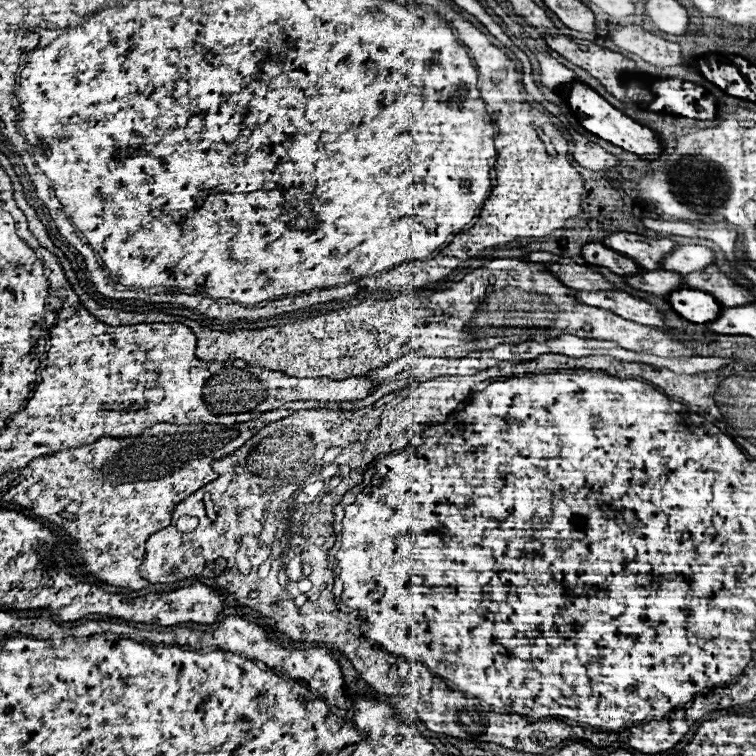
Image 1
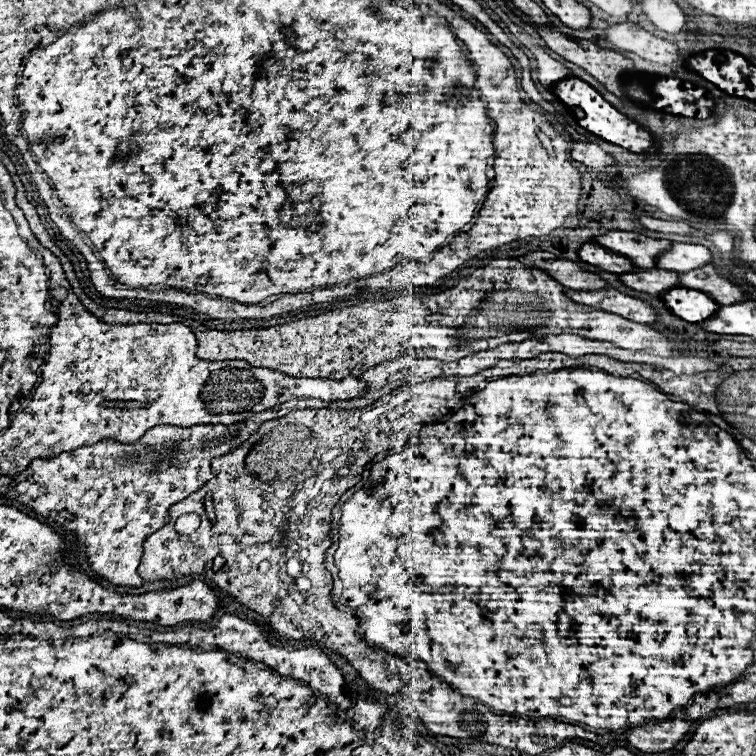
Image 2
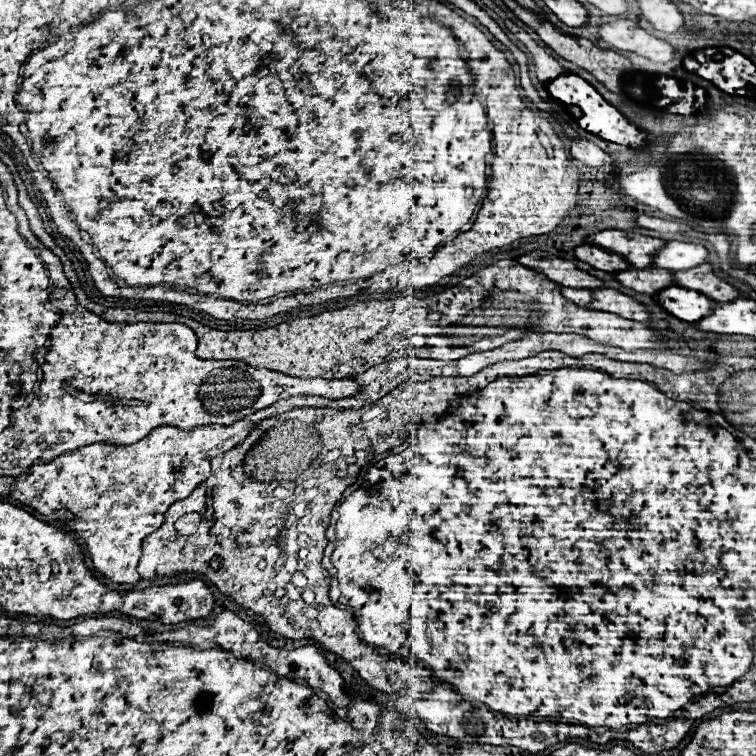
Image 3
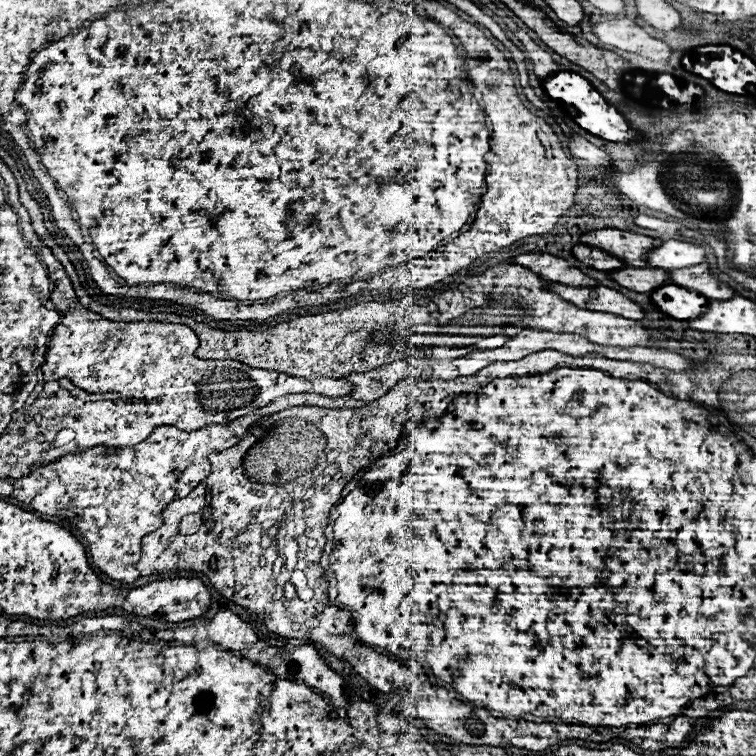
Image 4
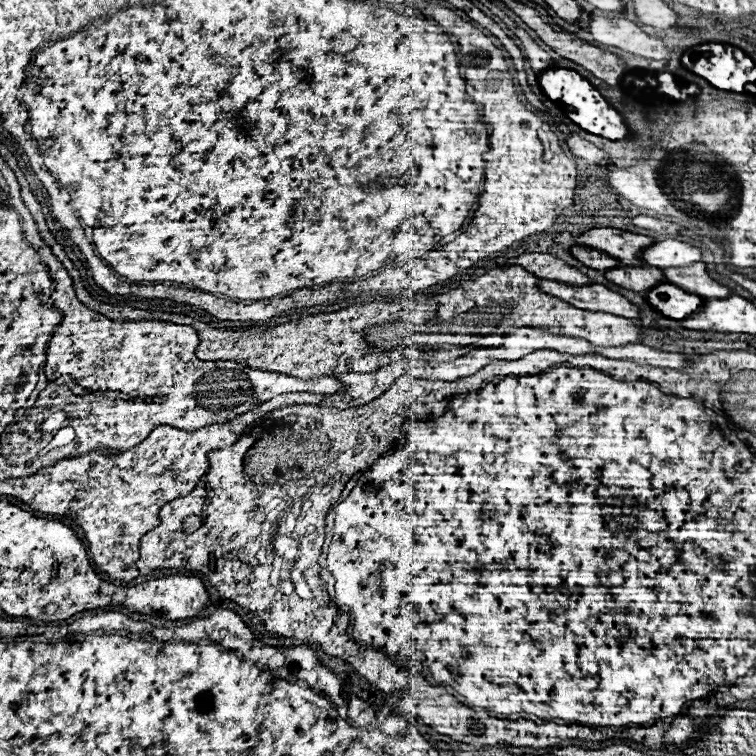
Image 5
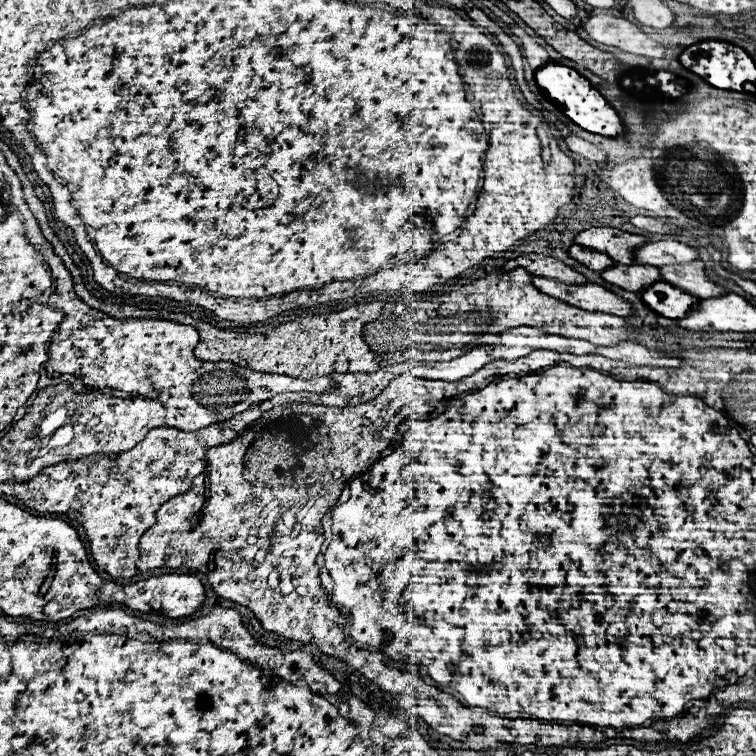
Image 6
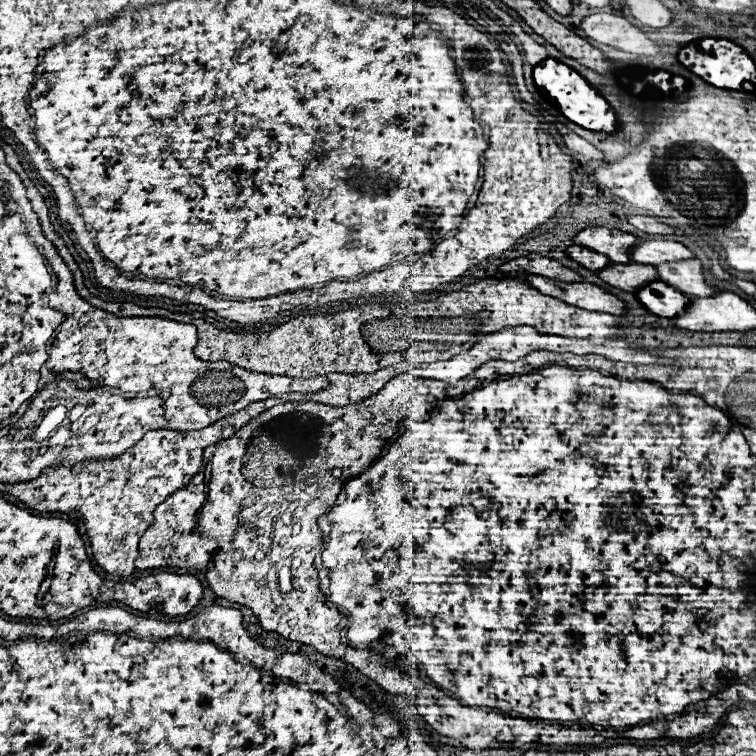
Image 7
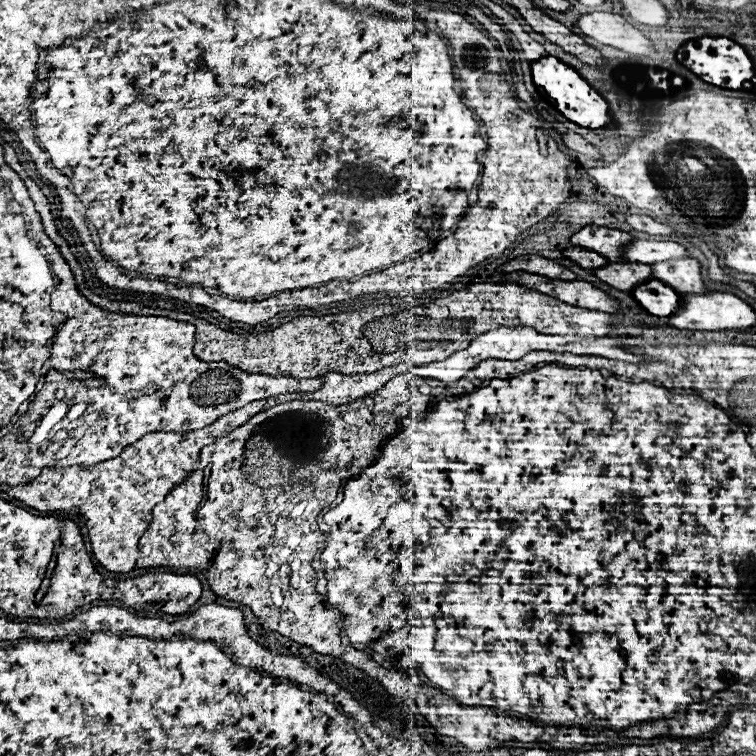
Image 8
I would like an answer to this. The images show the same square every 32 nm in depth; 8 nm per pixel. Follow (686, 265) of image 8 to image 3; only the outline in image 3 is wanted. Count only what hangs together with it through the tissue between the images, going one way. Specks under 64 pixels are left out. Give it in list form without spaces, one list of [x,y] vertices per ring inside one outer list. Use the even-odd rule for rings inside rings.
[[[702,264],[702,268],[694,268],[690,272],[674,272],[674,274],[678,280],[678,286],[702,292],[710,296],[714,302],[734,302],[736,298],[740,298],[740,292],[726,280],[718,278],[712,272],[710,264]]]

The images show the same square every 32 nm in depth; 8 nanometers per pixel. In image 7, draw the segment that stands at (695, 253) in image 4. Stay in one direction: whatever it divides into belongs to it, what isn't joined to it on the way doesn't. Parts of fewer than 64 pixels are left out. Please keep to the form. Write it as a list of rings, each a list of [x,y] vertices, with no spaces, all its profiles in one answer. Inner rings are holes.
[[[642,240],[632,248],[630,260],[638,264],[658,266],[664,262],[678,262],[678,260],[692,260],[694,254],[680,242],[672,240]]]

